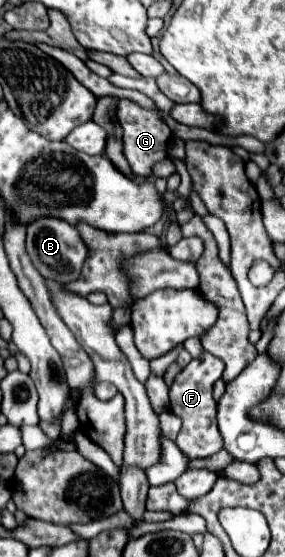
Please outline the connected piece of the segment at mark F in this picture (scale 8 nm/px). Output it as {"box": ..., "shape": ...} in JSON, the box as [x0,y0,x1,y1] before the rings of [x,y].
{"box":[170,353,224,457],"shape":[[[202,353],[200,357],[192,359],[182,373],[176,377],[174,385],[170,387],[170,409],[174,415],[182,419],[182,429],[176,437],[176,445],[190,457],[210,457],[218,453],[224,445],[220,431],[218,431],[218,421],[216,421],[216,401],[212,397],[214,383],[222,377],[224,363],[210,353]]]}

